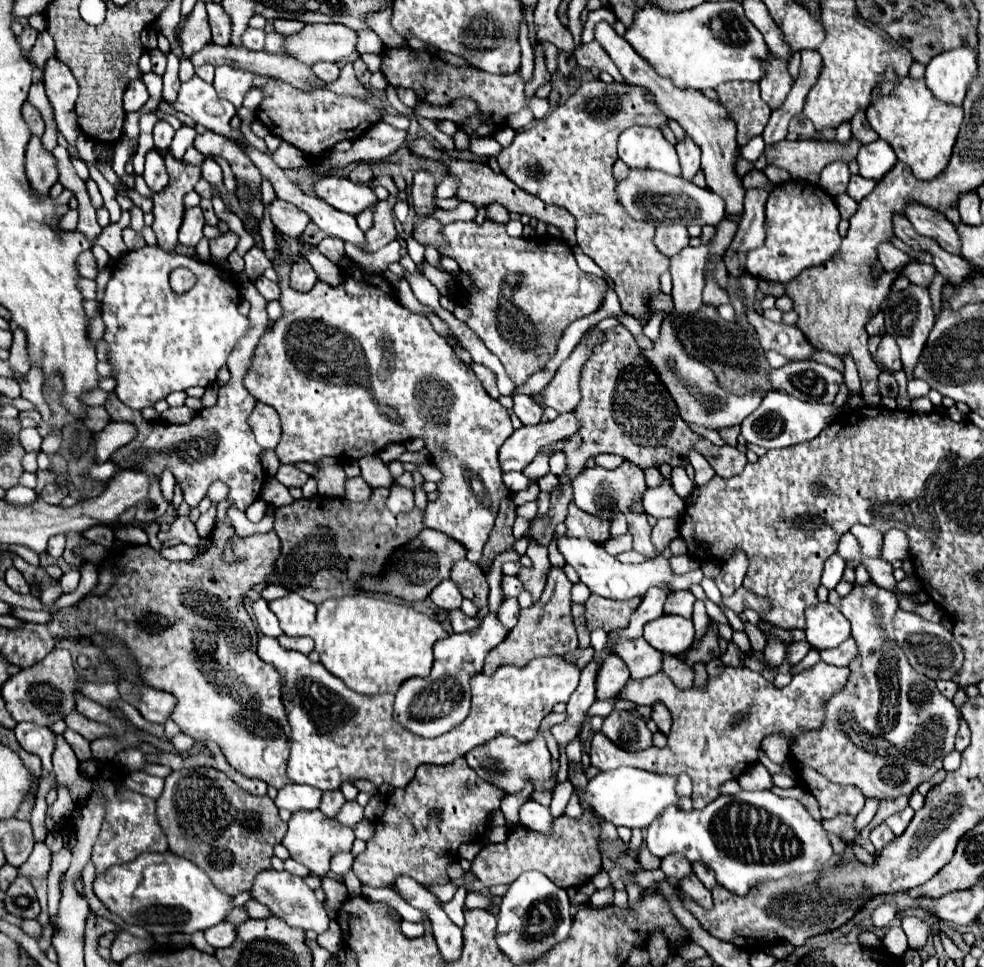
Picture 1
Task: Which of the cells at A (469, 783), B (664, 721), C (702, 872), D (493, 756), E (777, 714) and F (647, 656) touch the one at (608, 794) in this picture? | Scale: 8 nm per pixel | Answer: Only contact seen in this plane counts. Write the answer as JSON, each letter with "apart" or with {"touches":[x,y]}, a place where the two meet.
{"A":"apart","B":"apart","C":"apart","D":"apart","E":{"touches":[641,768]},"F":"apart"}

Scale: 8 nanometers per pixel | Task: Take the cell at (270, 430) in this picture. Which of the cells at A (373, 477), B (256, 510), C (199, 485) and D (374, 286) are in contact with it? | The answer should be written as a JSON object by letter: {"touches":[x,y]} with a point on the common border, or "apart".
{"A":"apart","B":"apart","C":{"touches":[253,431]},"D":{"touches":[279,418]}}

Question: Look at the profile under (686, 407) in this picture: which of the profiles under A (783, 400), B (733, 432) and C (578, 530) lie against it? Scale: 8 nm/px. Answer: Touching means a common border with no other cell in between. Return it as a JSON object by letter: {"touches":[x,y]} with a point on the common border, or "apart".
{"A":{"touches":[753,411]},"B":{"touches":[728,426]},"C":"apart"}

